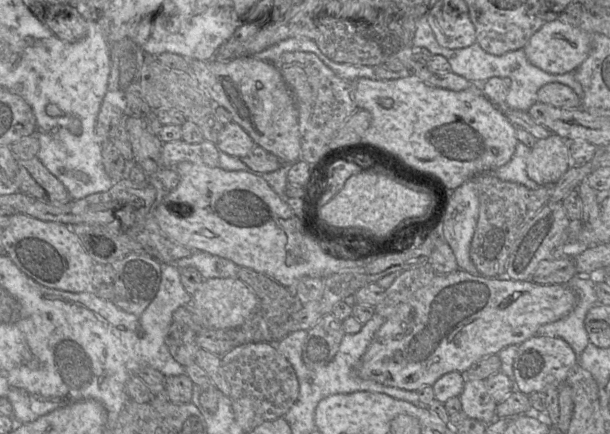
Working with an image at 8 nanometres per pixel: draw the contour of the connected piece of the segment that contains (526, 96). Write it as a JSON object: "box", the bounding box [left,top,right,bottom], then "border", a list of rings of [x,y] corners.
{"box":[413,17,582,111],"border":[[[421,17],[416,25],[413,38],[414,46],[429,50],[432,54],[445,57],[450,66],[451,72],[464,77],[471,82],[486,81],[492,77],[509,78],[511,85],[505,103],[506,108],[513,108],[522,111],[528,111],[529,108],[537,102],[538,90],[548,83],[560,83],[571,87],[578,95],[582,97],[582,87],[575,79],[574,73],[551,74],[532,65],[523,49],[510,51],[503,55],[492,55],[484,51],[478,43],[465,48],[449,49],[442,47],[436,40],[429,22],[425,17]]]}

